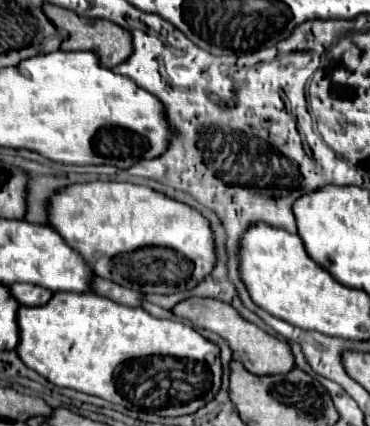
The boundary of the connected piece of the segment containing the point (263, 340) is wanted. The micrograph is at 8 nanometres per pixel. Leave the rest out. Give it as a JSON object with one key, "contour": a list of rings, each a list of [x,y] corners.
{"contour":[[[189,297],[189,299],[179,301],[171,311],[173,311],[173,315],[187,319],[193,325],[203,327],[203,329],[227,339],[227,343],[233,351],[233,359],[239,359],[239,363],[243,363],[243,367],[247,367],[247,371],[251,371],[253,375],[277,375],[277,373],[287,373],[295,367],[287,341],[275,339],[275,337],[267,335],[263,329],[259,329],[257,325],[241,319],[239,313],[229,303],[223,303],[219,299]]]}

